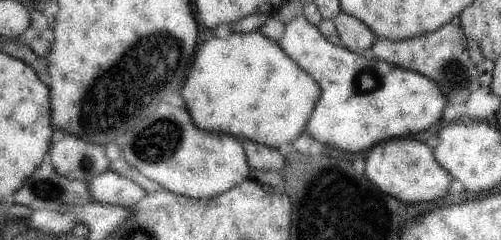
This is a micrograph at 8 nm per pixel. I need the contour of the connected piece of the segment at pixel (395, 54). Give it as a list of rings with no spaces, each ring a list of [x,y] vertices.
[[[449,22],[433,33],[410,40],[394,42],[377,37],[369,54],[404,70],[424,75],[436,83],[439,91],[446,96],[447,106],[460,106],[467,103],[469,96],[483,86],[476,66],[467,55],[468,40],[461,27]]]

